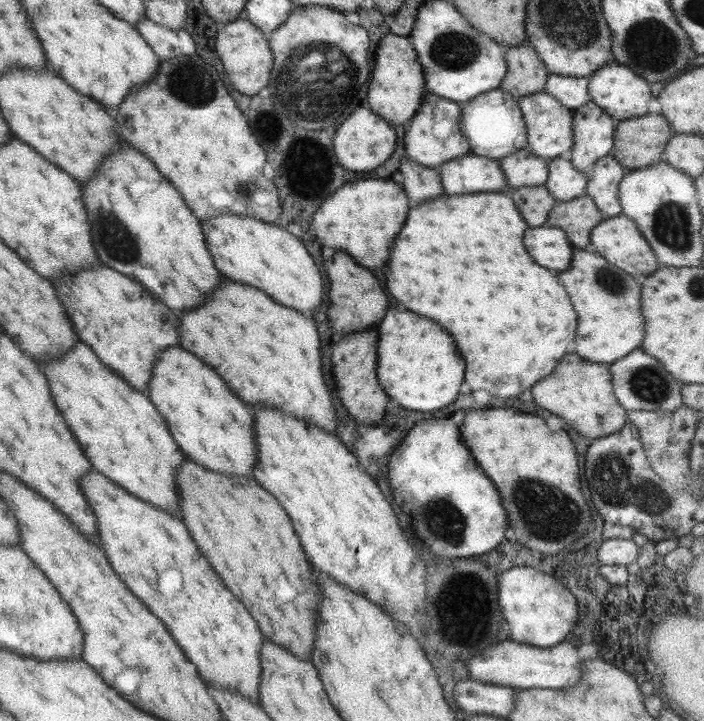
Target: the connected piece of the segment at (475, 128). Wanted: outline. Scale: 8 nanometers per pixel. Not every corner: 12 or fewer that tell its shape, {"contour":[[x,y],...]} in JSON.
{"contour":[[499,88],[460,104],[469,152],[526,148],[518,103]]}

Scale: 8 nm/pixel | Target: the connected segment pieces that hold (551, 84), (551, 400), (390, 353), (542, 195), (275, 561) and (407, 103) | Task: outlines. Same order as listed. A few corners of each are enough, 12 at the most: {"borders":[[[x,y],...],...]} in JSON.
{"borders":[[[549,75],[544,92],[568,109],[589,100],[585,77]],[[565,354],[533,403],[598,439],[626,423],[608,364]],[[389,310],[375,374],[407,410],[451,404],[465,362],[433,320]],[[543,185],[509,195],[531,228],[545,224],[556,202]],[[177,472],[199,552],[261,634],[309,661],[319,588],[255,480]],[[383,36],[369,108],[405,124],[427,93],[409,38]]]}

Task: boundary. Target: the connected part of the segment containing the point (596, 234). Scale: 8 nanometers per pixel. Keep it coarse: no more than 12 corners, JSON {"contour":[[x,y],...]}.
{"contour":[[623,213],[591,228],[593,252],[639,284],[660,266]]}

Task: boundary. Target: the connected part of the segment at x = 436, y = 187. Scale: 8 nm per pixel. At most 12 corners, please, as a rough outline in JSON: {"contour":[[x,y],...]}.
{"contour":[[403,158],[409,208],[443,194],[437,169]]}

